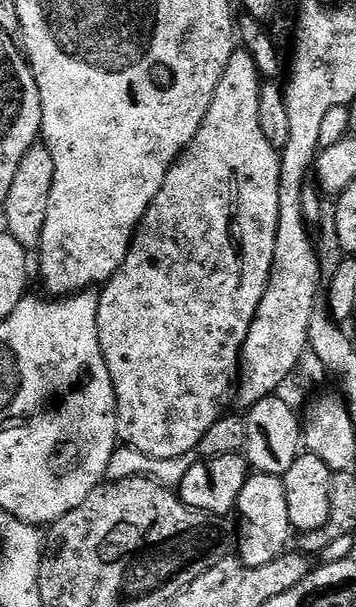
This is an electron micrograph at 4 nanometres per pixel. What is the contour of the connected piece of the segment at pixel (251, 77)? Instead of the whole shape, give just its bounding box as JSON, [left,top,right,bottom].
[98,48,280,458]

